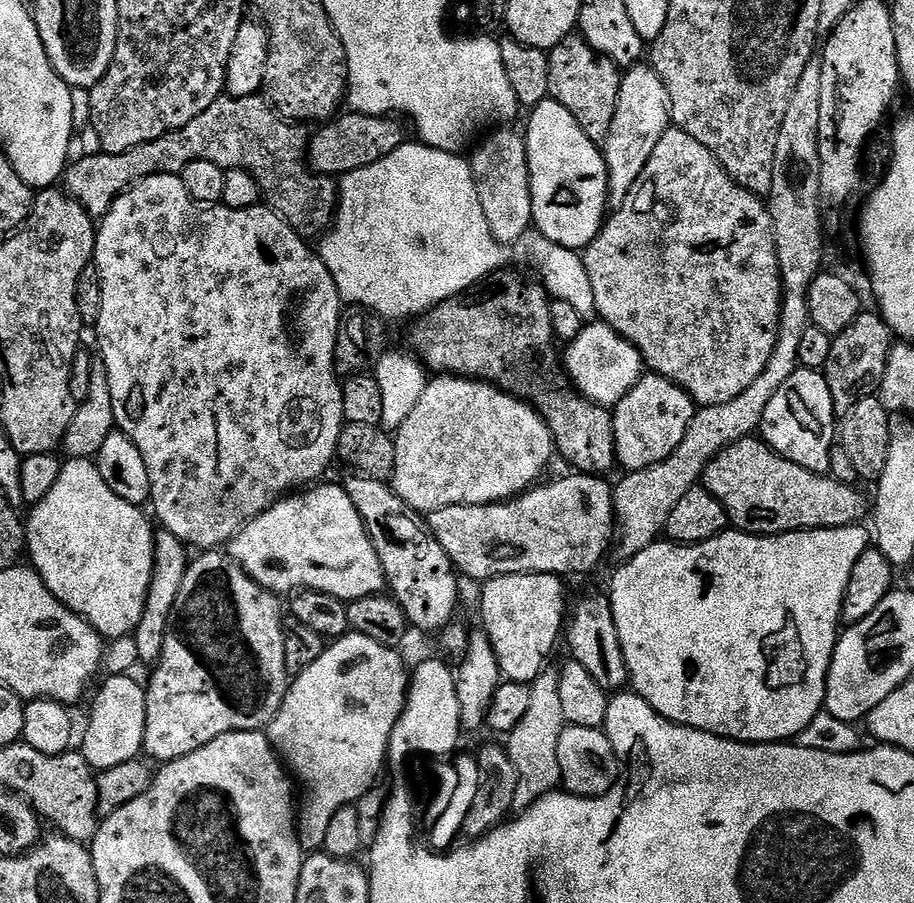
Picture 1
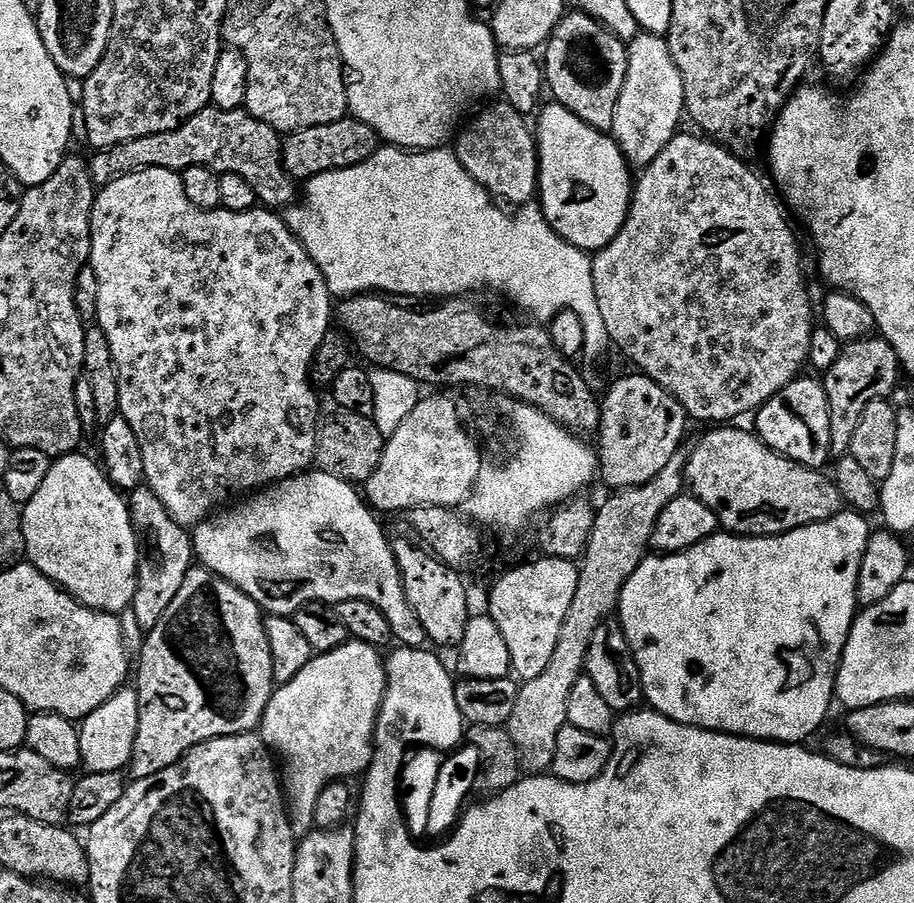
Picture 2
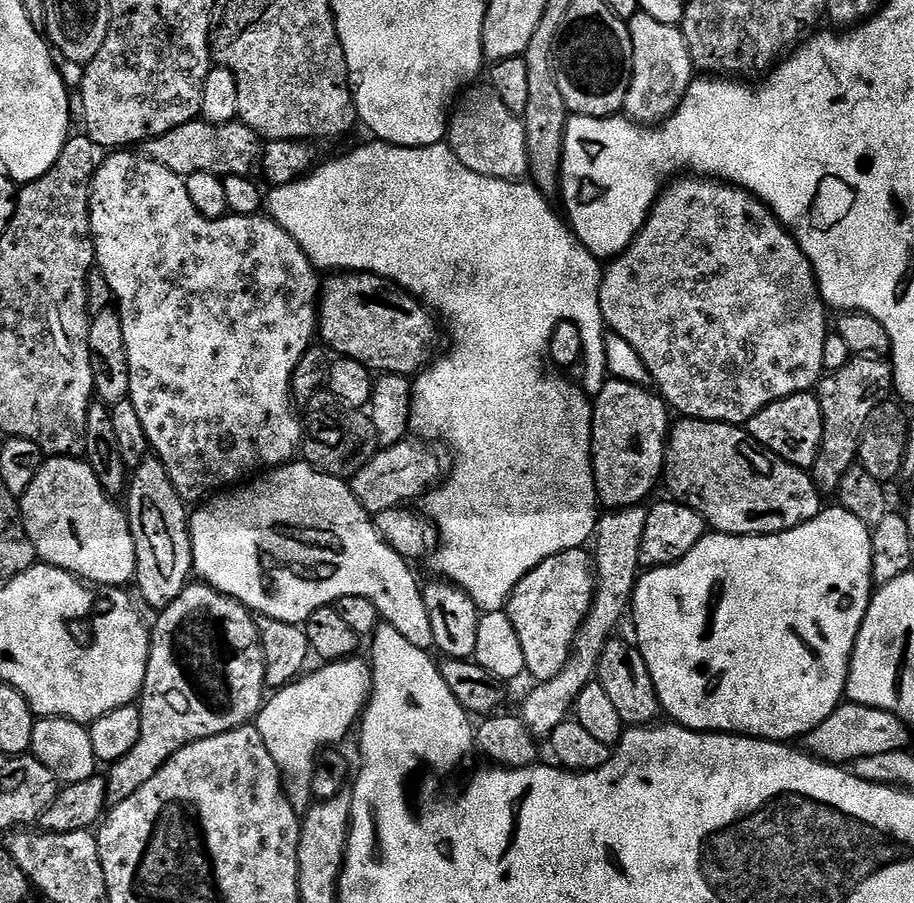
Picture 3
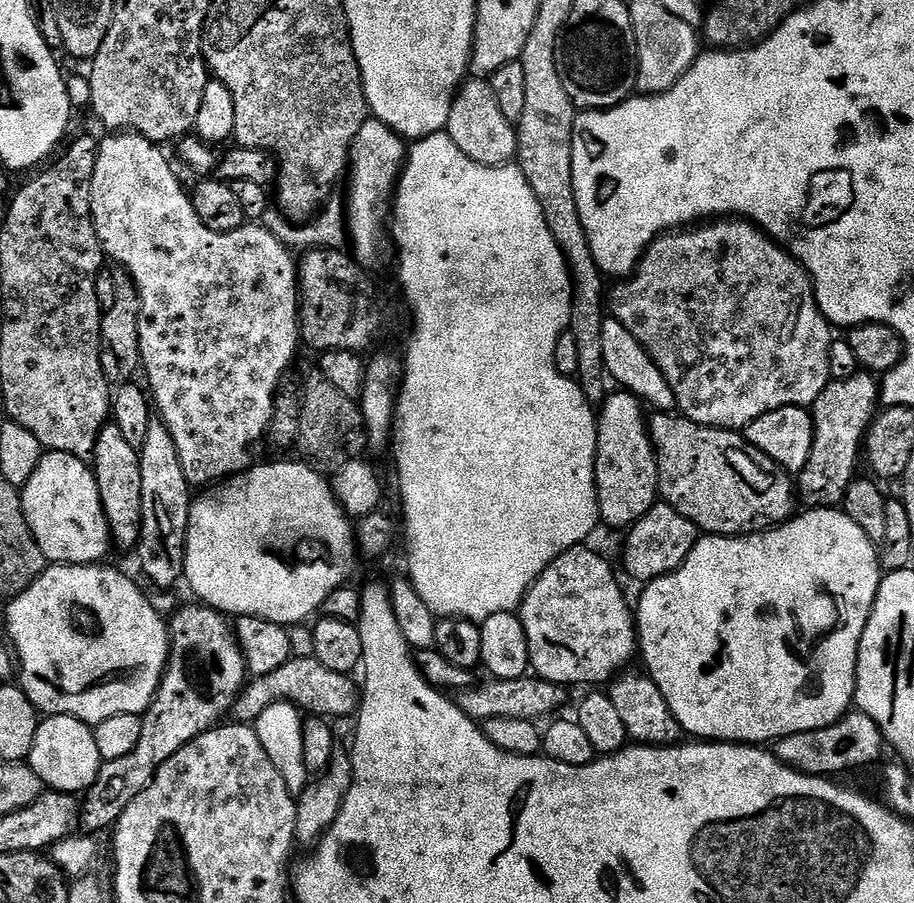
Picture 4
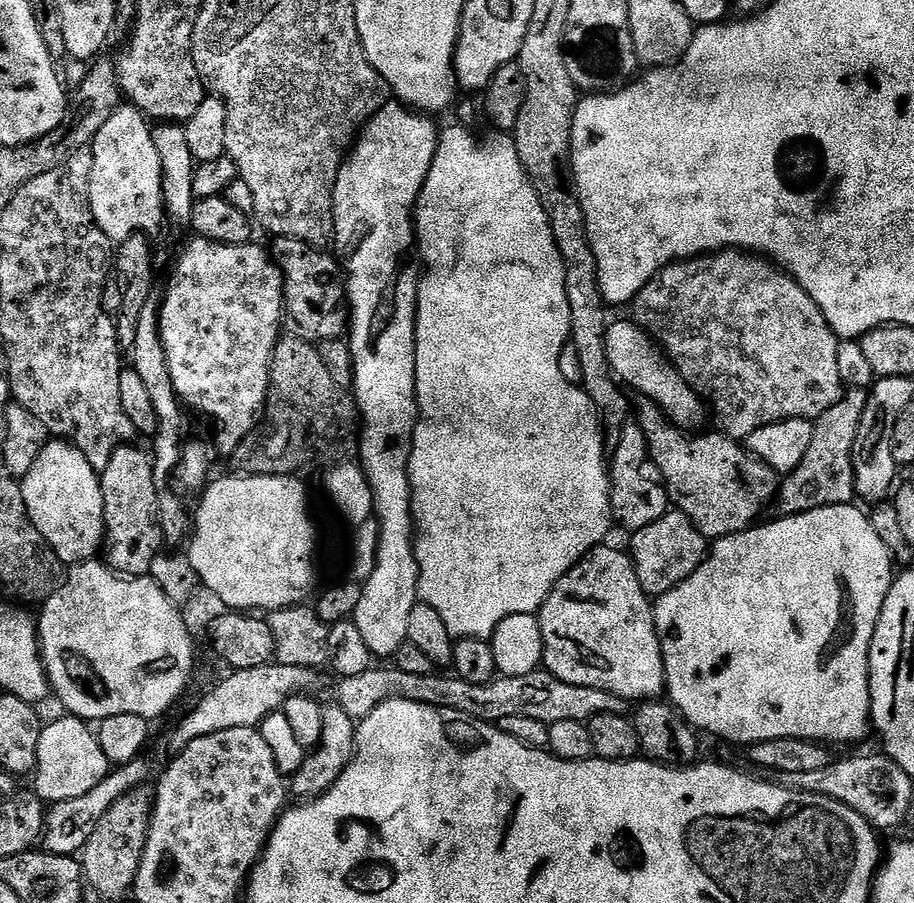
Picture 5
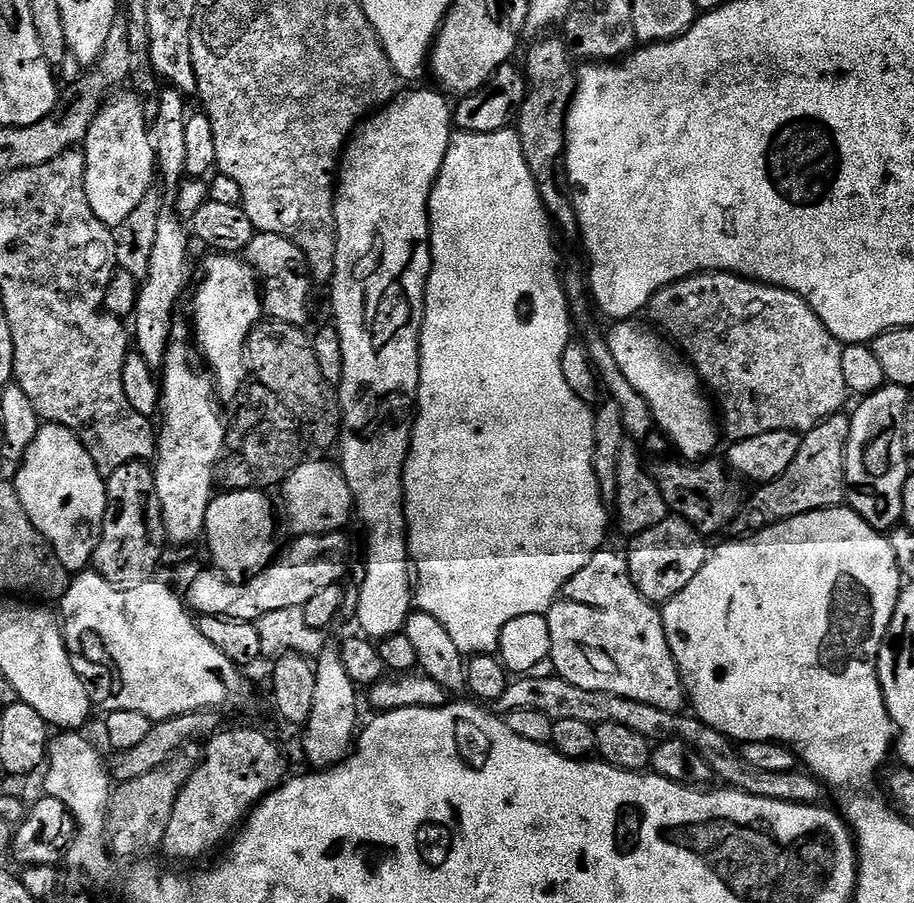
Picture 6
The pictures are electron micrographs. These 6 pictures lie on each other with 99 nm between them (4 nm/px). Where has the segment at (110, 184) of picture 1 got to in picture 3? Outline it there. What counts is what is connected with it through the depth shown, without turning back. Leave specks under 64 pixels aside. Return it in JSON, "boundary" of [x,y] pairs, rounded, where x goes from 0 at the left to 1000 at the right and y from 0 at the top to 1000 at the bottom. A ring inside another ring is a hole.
{"boundary":[[[216,131],[172,151],[155,159],[156,172],[171,177],[182,188],[202,196],[224,190],[242,197],[247,195],[277,194],[287,172],[287,155],[274,140],[255,135],[253,137],[231,137],[229,133]]]}

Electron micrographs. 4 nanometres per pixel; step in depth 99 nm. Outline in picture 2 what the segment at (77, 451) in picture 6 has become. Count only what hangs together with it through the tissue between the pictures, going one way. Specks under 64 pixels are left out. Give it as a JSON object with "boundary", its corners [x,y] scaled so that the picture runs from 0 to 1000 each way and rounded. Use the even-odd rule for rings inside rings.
{"boundary":[[[80,503],[58,508],[55,516],[55,525],[50,525],[46,539],[37,546],[37,551],[33,551],[31,558],[25,559],[24,570],[26,574],[26,606],[28,608],[28,616],[38,629],[46,636],[50,636],[50,640],[55,640],[59,646],[66,648],[70,654],[78,656],[95,673],[104,673],[108,678],[136,680],[136,678],[139,679],[143,674],[144,663],[149,657],[149,635],[153,632],[155,604],[150,595],[149,584],[144,580],[144,566],[140,564],[140,554],[137,553],[130,540],[123,537],[123,533],[118,530],[113,517],[106,511],[104,514],[98,506],[88,504]]]}

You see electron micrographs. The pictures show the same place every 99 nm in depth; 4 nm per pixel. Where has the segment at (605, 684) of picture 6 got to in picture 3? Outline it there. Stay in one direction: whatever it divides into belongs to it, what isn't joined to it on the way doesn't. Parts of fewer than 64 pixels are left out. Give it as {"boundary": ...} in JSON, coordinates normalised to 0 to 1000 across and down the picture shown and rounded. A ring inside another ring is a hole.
{"boundary":[[[629,607],[597,618],[571,645],[562,649],[556,660],[556,684],[571,713],[573,740],[590,755],[606,751],[626,728],[626,712],[643,678],[648,658],[652,653],[650,620],[639,607]]]}

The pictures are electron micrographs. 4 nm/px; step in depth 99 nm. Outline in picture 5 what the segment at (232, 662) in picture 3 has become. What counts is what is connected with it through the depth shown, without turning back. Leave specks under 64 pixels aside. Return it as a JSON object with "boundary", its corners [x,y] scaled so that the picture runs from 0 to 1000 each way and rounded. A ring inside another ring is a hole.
{"boundary":[[[150,839],[140,846],[132,846],[124,849],[118,859],[103,875],[90,879],[90,884],[77,884],[75,886],[62,886],[51,896],[48,906],[48,924],[46,927],[46,939],[49,944],[58,944],[65,948],[83,948],[92,942],[94,932],[98,924],[103,924],[103,915],[112,910],[116,897],[129,888],[142,875],[156,873],[163,867],[162,858],[166,855],[164,847],[158,843],[158,839]]]}

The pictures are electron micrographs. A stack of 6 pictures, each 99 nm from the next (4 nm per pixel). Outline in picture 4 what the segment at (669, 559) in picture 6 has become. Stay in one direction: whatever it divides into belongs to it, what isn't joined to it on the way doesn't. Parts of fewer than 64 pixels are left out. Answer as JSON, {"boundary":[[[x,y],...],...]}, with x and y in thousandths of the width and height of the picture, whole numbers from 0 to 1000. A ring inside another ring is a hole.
{"boundary":[[[719,556],[698,579],[686,586],[687,599],[683,602],[683,629],[699,645],[719,642],[746,627],[759,609],[764,586],[755,574],[742,569],[733,559]]]}

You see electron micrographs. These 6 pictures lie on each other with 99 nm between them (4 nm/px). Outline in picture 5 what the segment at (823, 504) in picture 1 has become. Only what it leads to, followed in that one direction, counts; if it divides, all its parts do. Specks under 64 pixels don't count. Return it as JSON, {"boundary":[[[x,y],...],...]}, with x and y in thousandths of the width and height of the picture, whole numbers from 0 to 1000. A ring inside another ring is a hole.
{"boundary":[[[697,437],[695,442],[689,447],[694,467],[707,485],[709,502],[724,525],[726,542],[739,566],[751,569],[779,600],[824,584],[833,575],[832,566],[850,553],[849,522],[828,509],[813,491],[783,476],[754,482],[749,475],[740,473],[711,441]]]}

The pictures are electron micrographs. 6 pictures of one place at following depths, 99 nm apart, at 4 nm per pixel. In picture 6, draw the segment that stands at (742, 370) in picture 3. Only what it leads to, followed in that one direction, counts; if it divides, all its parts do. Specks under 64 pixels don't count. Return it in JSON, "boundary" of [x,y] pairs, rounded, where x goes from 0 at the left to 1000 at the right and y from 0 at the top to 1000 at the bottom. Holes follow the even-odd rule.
{"boundary":[[[765,301],[761,306],[743,310],[717,323],[712,334],[709,336],[707,346],[708,349],[713,349],[714,355],[712,354],[712,358],[739,378],[743,389],[752,395],[757,406],[761,409],[761,414],[766,417],[769,429],[780,440],[783,437],[788,442],[786,456],[790,462],[790,478],[795,486],[798,483],[798,488],[804,489],[816,485],[826,485],[829,481],[842,481],[842,476],[864,476],[876,481],[885,478],[886,475],[895,473],[905,461],[916,460],[922,453],[919,451],[922,450],[923,442],[929,442],[930,435],[926,427],[926,419],[921,415],[921,392],[925,382],[916,377],[912,370],[908,370],[908,365],[904,365],[904,361],[895,352],[895,348],[891,348],[887,339],[877,330],[873,330],[873,326],[869,326],[864,321],[848,319],[845,315],[833,315],[829,310],[817,310],[814,306],[804,306],[801,301]]]}

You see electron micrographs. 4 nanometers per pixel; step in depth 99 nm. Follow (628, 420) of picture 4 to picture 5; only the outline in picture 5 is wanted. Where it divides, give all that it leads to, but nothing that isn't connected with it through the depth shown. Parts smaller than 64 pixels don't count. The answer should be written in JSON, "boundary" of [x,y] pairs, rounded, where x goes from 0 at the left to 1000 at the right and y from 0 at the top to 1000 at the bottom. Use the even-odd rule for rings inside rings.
{"boundary":[[[688,467],[678,476],[673,488],[674,497],[667,501],[667,530],[670,533],[670,575],[679,580],[687,591],[720,578],[733,565],[731,545],[720,516],[709,502],[709,491],[695,467]]]}

